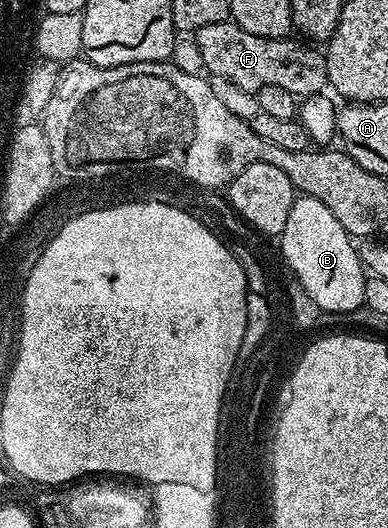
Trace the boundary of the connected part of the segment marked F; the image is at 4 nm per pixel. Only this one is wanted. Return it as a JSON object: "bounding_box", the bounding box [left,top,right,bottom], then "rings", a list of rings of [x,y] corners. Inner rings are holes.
{"bounding_box":[194,21,328,97],"rings":[[[235,21],[203,25],[194,32],[196,51],[204,62],[203,70],[209,76],[217,75],[233,83],[240,91],[259,93],[266,85],[278,85],[286,89],[286,93],[297,97],[319,95],[328,87],[328,60],[325,52],[315,51],[315,46],[299,38],[292,38],[258,37],[258,33],[246,33],[246,29],[239,27]]]}

